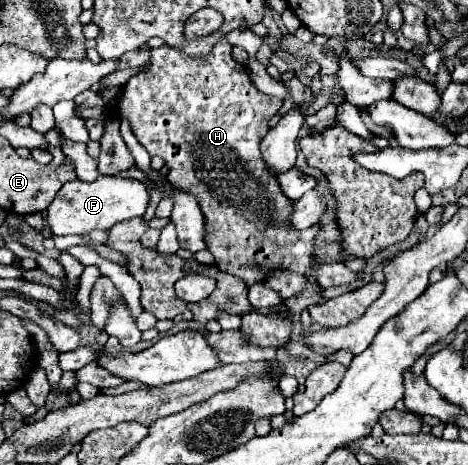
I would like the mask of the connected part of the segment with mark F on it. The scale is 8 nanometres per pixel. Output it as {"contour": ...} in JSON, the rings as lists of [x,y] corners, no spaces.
{"contour":[[[100,175],[96,181],[70,181],[62,187],[62,197],[56,197],[48,207],[48,229],[52,235],[88,235],[96,229],[108,231],[112,225],[130,219],[142,217],[146,211],[150,197],[144,183],[136,179],[124,177],[104,177]]]}

